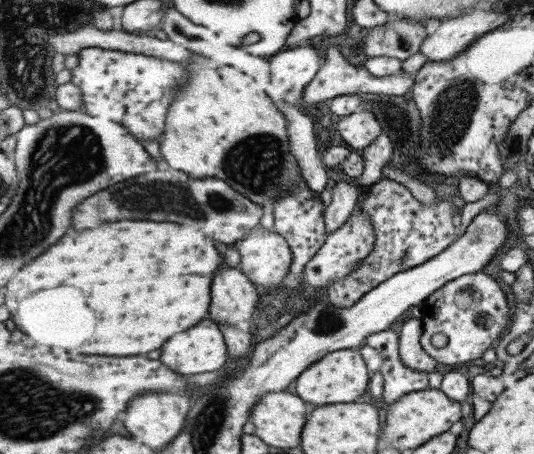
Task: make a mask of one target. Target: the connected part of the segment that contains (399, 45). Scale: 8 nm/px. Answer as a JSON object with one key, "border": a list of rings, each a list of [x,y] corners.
{"border":[[[387,20],[385,24],[369,30],[363,52],[372,58],[385,56],[403,61],[421,50],[426,36],[426,30],[420,23]]]}

